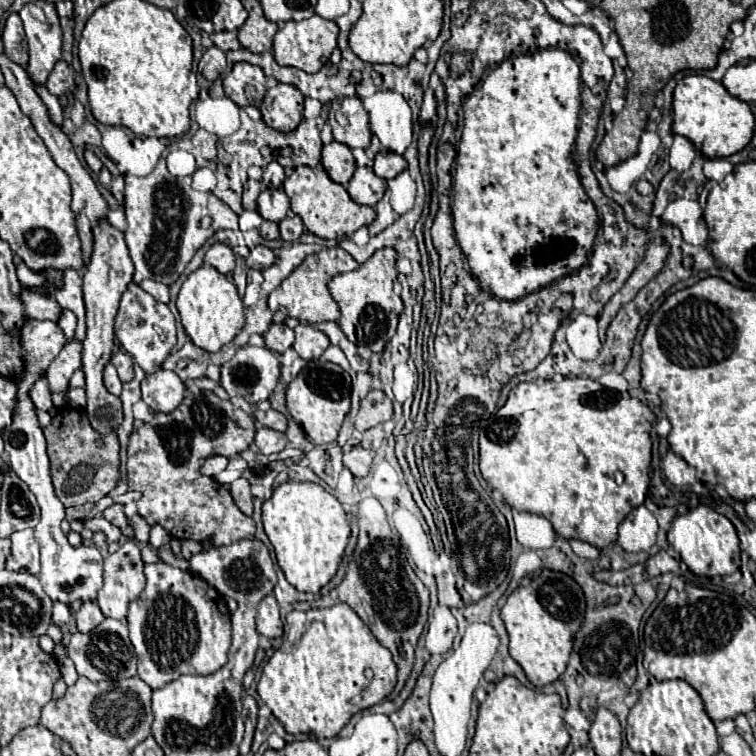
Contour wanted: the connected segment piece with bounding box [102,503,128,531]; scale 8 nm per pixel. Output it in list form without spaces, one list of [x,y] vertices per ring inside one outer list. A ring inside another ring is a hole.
[[[110,505],[108,509],[104,509],[104,513],[102,513],[112,525],[116,525],[116,527],[120,527],[122,531],[128,527],[128,519],[126,519],[126,515],[124,515],[124,507],[122,505]]]

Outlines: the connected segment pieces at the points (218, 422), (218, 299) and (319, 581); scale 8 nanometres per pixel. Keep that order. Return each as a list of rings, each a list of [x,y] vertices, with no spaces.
[[[202,391],[198,395],[190,393],[172,413],[156,413],[152,421],[140,425],[128,443],[128,487],[130,491],[140,491],[142,497],[136,501],[138,513],[150,523],[160,523],[176,539],[206,539],[212,547],[230,545],[240,539],[254,539],[254,519],[238,511],[228,491],[218,489],[216,481],[200,475],[202,463],[212,455],[232,457],[242,453],[254,441],[254,421],[240,407],[234,407],[230,401],[218,399],[212,391]]]
[[[208,263],[200,265],[196,271],[188,275],[182,283],[182,289],[176,299],[176,307],[180,311],[180,321],[192,339],[194,345],[206,351],[220,351],[222,345],[230,343],[240,329],[244,327],[244,305],[236,291],[236,285],[226,279],[226,275],[218,273]]]
[[[286,481],[264,501],[262,515],[264,531],[274,547],[286,581],[298,591],[318,593],[336,575],[350,537],[350,521],[338,499],[316,483]]]

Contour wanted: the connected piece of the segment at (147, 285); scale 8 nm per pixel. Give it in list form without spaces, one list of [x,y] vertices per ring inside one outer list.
[[[144,279],[144,281],[140,283],[140,287],[142,287],[146,293],[150,293],[156,301],[168,303],[168,287],[166,287],[164,283],[158,283],[158,281],[152,281],[152,279]]]

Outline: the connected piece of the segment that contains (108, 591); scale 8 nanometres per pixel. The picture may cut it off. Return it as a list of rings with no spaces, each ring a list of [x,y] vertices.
[[[132,539],[124,541],[116,553],[108,553],[104,557],[104,587],[98,591],[98,603],[100,603],[100,609],[106,617],[114,617],[120,621],[126,619],[130,601],[138,599],[138,595],[142,593],[142,589],[146,585],[142,567],[144,567],[144,563],[140,557],[140,547]]]

